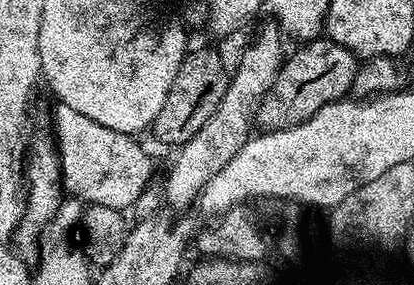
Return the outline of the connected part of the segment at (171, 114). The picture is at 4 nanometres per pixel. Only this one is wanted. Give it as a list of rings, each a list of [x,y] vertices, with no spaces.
[[[208,47],[189,50],[178,69],[178,77],[174,77],[174,85],[170,85],[170,93],[166,93],[166,101],[162,109],[158,109],[158,117],[152,122],[151,134],[156,134],[164,143],[182,145],[206,125],[206,121],[218,109],[218,101],[228,88],[229,68],[224,68],[224,59],[216,51]]]

